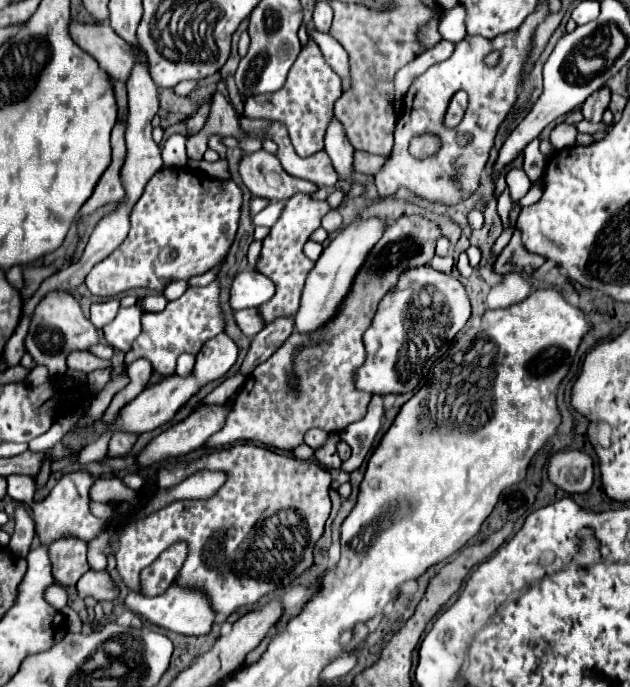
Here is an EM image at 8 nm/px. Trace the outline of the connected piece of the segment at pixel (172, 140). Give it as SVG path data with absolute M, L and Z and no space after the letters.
M174 134L164 142L164 148L162 148L164 168L186 166L186 162L188 162L188 158L186 158L186 140L187 137Z

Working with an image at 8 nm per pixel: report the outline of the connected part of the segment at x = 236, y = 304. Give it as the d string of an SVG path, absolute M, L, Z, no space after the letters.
M242 270L236 274L230 286L230 306L232 310L256 308L264 304L274 292L272 280L256 270Z

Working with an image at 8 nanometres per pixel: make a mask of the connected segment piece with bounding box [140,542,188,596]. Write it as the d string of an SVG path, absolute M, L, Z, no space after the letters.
M176 542L168 550L164 550L148 568L140 572L140 594L158 596L160 592L164 592L174 582L186 556L188 546L184 542Z

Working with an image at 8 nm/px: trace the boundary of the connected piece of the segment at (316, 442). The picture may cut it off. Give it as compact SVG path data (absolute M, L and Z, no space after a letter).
M312 428L310 434L304 436L304 442L306 442L310 448L320 448L320 446L324 444L326 436L328 436L328 434L326 434L324 430L320 430L320 428Z

